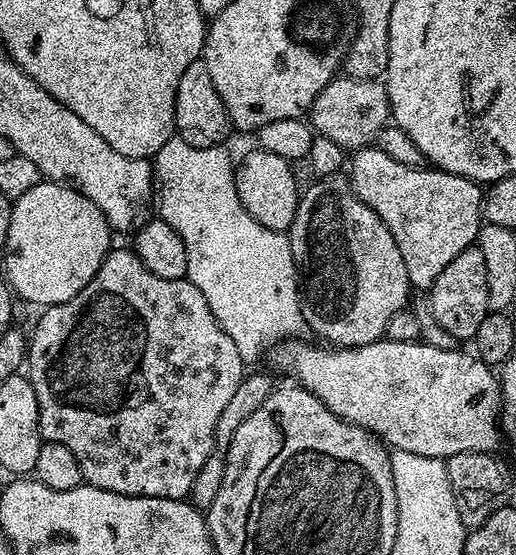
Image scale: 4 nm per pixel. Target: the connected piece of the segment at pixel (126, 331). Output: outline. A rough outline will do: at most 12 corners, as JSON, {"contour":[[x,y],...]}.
{"contour":[[131,248],[30,333],[41,438],[187,498],[246,376]]}

